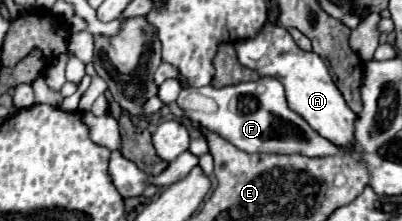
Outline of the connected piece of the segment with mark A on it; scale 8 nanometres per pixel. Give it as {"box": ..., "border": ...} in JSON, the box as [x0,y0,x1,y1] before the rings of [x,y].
{"box":[233,22,353,148],"border":[[[267,22],[257,36],[233,42],[233,48],[237,52],[237,60],[245,68],[255,70],[261,78],[277,78],[285,86],[289,108],[297,112],[315,132],[319,132],[327,140],[335,140],[335,144],[339,144],[341,148],[353,144],[353,110],[347,106],[345,98],[331,80],[331,74],[321,56],[301,50],[287,28]]]}

